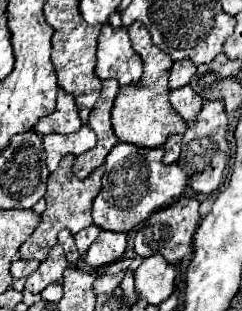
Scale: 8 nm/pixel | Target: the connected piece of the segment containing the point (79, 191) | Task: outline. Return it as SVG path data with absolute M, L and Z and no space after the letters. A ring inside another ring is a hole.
M65 156L61 160L59 168L49 176L49 180L47 180L47 192L45 192L47 208L41 214L39 228L19 248L19 256L23 260L39 260L39 262L43 262L47 258L49 250L57 244L57 234L63 228L67 228L71 234L77 234L79 230L83 230L83 228L87 228L87 226L93 224L93 220L91 220L91 202L97 196L97 192L101 190L101 178L103 178L105 168L99 166L97 170L93 170L93 174L89 178L79 180L77 176L73 176L73 170L71 170L73 162L75 162L75 156Z

